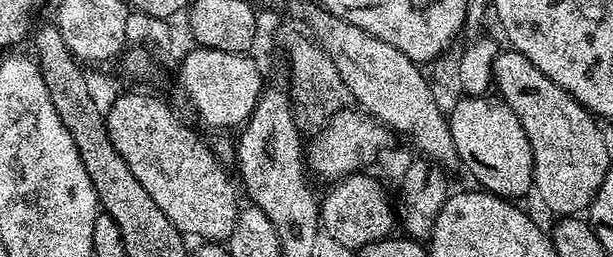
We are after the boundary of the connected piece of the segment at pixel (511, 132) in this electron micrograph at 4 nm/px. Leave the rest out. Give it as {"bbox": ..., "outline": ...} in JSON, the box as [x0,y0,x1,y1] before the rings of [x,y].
{"bbox":[449,94,534,198],"outline":[[[490,94],[463,95],[463,100],[455,102],[454,113],[449,113],[452,142],[456,146],[461,167],[466,167],[482,183],[479,185],[495,196],[518,198],[514,196],[531,195],[534,164],[528,135],[505,101],[501,98],[493,100],[492,97]]]}

